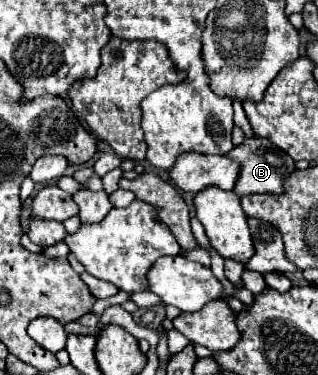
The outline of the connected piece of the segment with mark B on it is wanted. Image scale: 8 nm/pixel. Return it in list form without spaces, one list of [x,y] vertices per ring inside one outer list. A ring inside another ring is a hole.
[[[245,137],[245,141],[237,145],[227,157],[239,163],[239,179],[233,189],[239,197],[249,193],[283,193],[283,179],[295,171],[295,161],[263,137]]]

